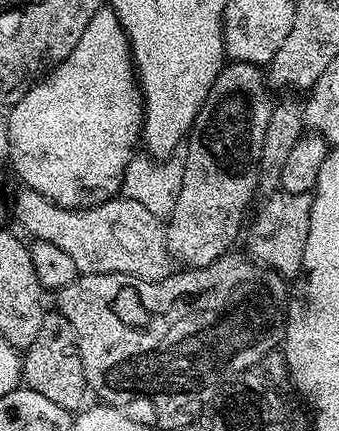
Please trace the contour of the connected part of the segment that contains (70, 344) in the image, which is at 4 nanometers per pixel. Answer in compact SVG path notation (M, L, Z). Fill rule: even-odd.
M49 310L43 318L43 326L39 326L35 342L24 349L21 361L24 387L43 394L49 401L55 402L55 406L63 406L63 410L71 413L76 413L86 403L85 392L87 396L83 362L79 358L76 343L75 334L65 316L60 311Z

